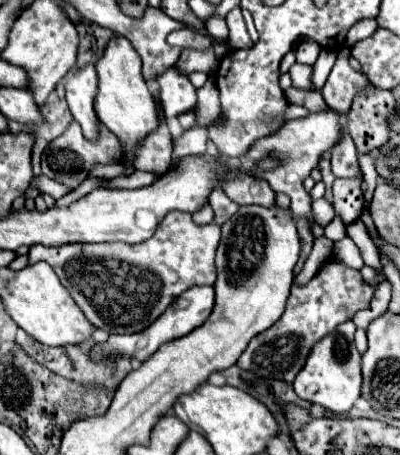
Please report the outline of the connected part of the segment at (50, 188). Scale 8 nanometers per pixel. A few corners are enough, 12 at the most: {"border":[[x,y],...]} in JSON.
{"border":[[47,176],[33,178],[31,186],[55,200],[71,192],[67,186]]}

